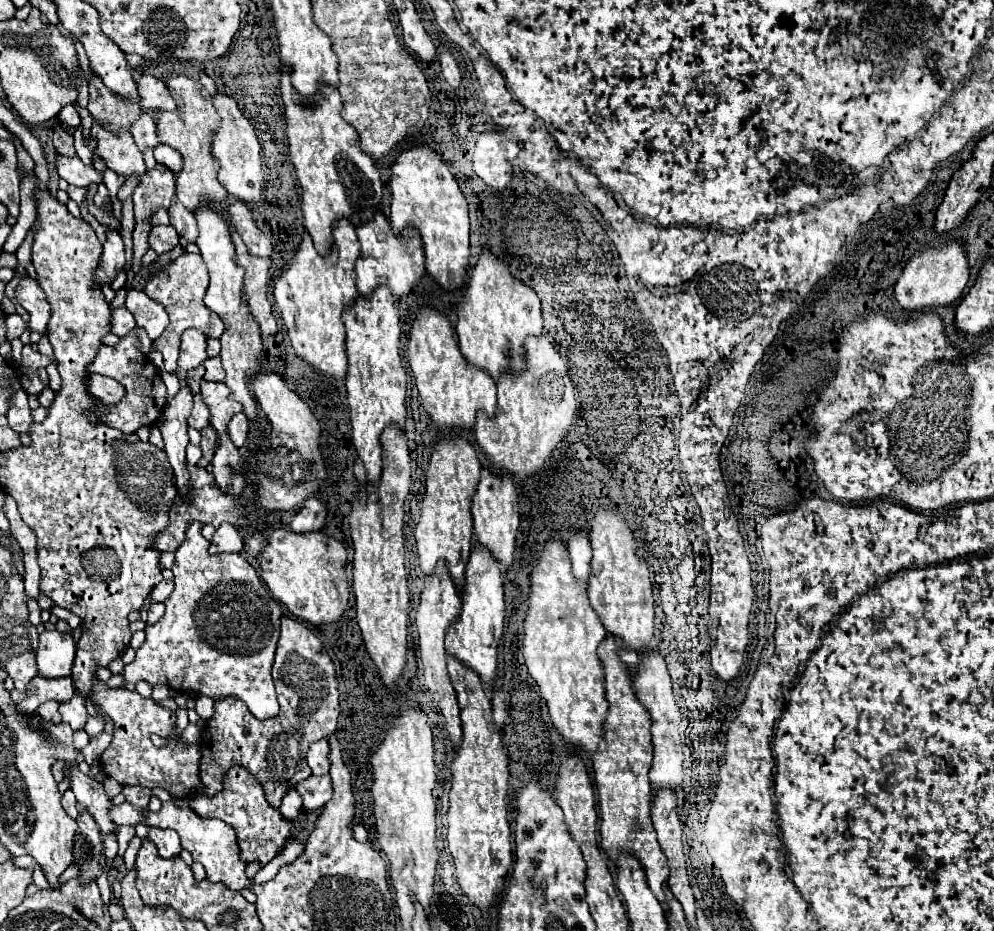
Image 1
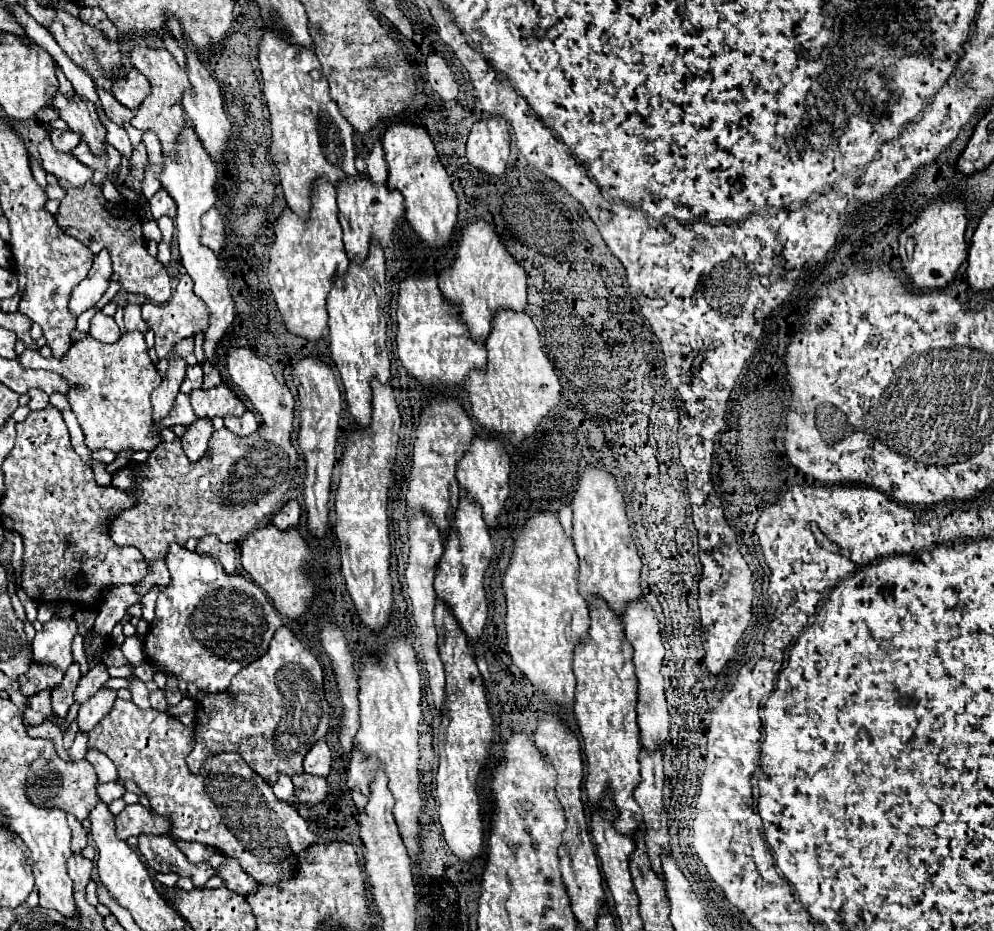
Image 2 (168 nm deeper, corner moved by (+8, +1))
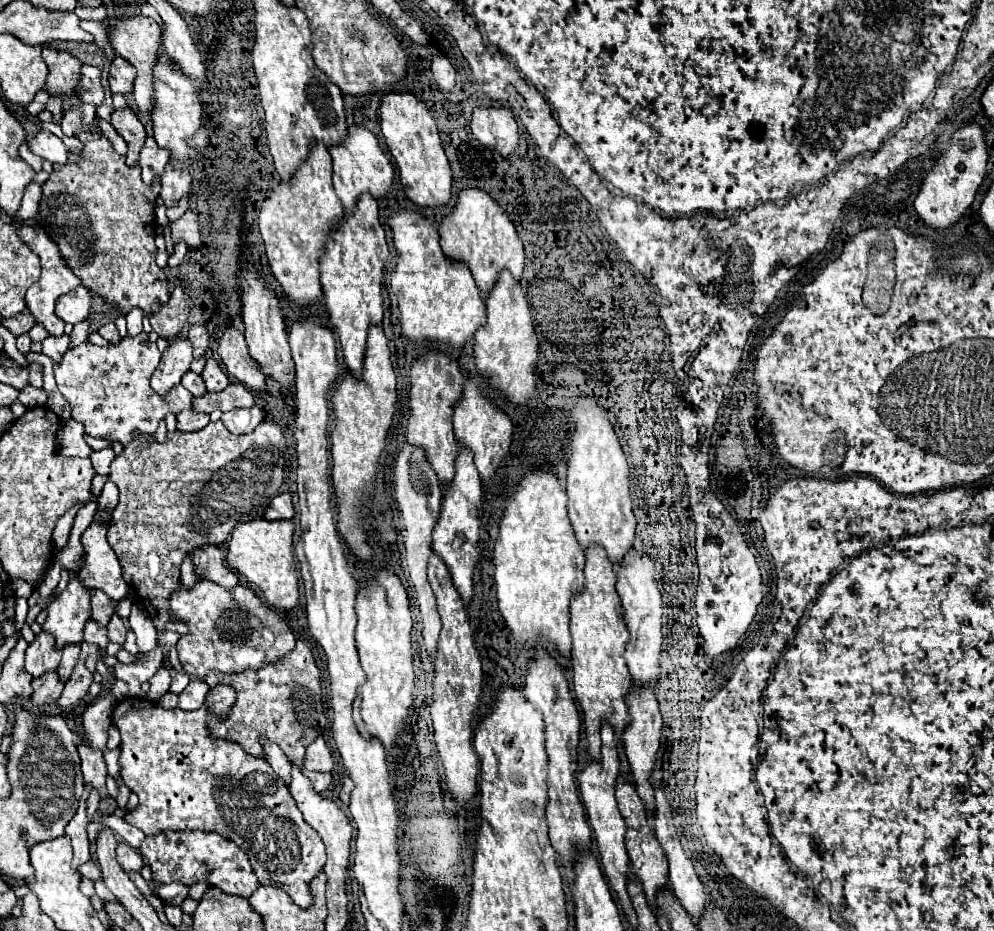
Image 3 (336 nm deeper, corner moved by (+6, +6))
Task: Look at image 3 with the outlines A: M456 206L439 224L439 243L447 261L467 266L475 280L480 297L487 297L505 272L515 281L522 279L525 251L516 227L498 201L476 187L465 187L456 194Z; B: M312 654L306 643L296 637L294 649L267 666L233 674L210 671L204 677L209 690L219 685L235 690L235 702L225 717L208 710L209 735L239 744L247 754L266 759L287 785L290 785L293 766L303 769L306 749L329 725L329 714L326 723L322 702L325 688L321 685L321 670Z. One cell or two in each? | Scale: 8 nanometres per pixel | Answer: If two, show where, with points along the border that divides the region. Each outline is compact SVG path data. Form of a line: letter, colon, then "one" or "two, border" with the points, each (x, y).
A: one
B: two, border (265, 758), (260, 741), (266, 737), (279, 747), (293, 765)

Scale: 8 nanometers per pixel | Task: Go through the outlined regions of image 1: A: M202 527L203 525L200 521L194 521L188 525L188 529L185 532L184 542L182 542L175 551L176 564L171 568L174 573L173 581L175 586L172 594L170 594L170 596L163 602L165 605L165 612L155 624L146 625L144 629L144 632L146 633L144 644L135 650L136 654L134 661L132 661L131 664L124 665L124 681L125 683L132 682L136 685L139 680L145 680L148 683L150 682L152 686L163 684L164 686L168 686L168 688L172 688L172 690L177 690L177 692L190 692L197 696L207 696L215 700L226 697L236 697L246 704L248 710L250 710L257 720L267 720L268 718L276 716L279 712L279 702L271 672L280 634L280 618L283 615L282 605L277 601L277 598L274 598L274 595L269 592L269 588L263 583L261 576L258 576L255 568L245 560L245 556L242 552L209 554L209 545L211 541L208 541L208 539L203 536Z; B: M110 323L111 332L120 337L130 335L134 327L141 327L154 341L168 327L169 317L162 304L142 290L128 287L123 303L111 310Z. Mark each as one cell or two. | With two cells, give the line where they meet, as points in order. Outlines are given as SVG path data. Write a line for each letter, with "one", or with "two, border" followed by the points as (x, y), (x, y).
A: one
B: two, border (122, 303), (131, 313), (137, 326)

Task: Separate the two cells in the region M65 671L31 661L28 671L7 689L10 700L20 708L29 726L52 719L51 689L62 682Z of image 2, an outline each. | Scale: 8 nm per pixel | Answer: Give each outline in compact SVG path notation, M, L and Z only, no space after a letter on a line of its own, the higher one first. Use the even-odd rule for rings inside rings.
M31 661L28 671L19 679L20 692L23 695L35 695L39 691L51 690L62 682L65 671L57 670L54 666L42 665Z
M14 681L6 692L10 696L10 700L20 708L23 713L23 720L29 726L42 725L46 719L52 719L51 690L39 691L35 695L22 696L19 683Z

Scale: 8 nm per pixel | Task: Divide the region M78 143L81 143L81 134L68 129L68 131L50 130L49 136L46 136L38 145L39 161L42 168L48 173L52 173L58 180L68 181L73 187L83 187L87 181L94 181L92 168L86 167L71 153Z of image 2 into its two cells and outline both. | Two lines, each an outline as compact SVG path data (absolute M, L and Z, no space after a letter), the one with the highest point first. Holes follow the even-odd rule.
M70 129L65 130L50 130L49 139L56 147L56 150L63 151L63 153L71 152L78 143L81 143L81 134L74 132Z
M49 136L39 143L38 152L42 168L52 173L58 180L64 179L73 187L83 187L87 181L94 181L92 168L78 161L78 158L71 152L63 153L63 151L56 150Z

